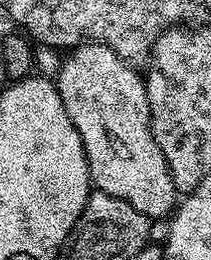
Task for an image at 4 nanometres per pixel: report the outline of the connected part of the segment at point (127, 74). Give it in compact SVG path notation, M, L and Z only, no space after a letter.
M85 41L81 46L73 47L70 54L62 62L58 70L56 85L60 92L60 100L64 100L64 108L68 112L68 120L76 124L76 132L80 132L80 140L84 144L84 152L88 160L91 183L101 193L111 194L136 208L145 218L157 220L169 219L179 201L179 191L174 189L174 181L168 172L168 164L164 160L164 152L160 152L160 144L152 136L150 127L150 109L143 75L137 74L135 67L125 62L120 55L112 52L99 42Z

